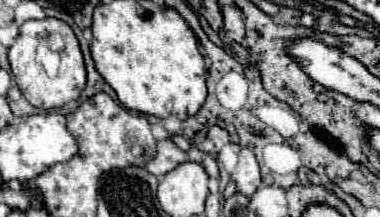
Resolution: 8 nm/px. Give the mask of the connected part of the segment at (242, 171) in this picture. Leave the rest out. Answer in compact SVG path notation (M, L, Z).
M248 147L240 149L238 163L236 163L230 179L236 183L236 191L246 197L252 197L252 193L260 187L260 183L262 183L260 167L258 167L254 153Z

